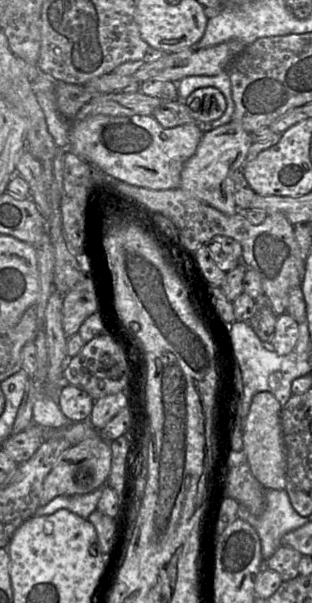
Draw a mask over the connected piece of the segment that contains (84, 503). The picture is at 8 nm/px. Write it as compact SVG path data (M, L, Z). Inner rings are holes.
M99 487L87 494L57 496L46 505L39 506L35 516L53 514L59 509L67 509L83 518L88 518L97 509L102 491L103 487Z

